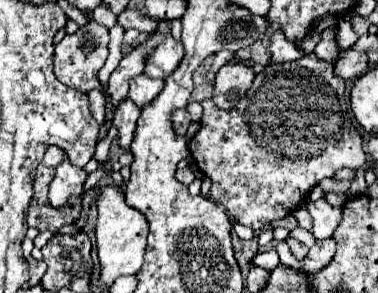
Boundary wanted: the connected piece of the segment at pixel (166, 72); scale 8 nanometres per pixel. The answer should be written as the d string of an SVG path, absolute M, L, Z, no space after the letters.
M172 34L164 36L164 42L152 50L152 56L146 58L144 74L150 78L166 78L170 76L184 56L182 42L176 42Z

